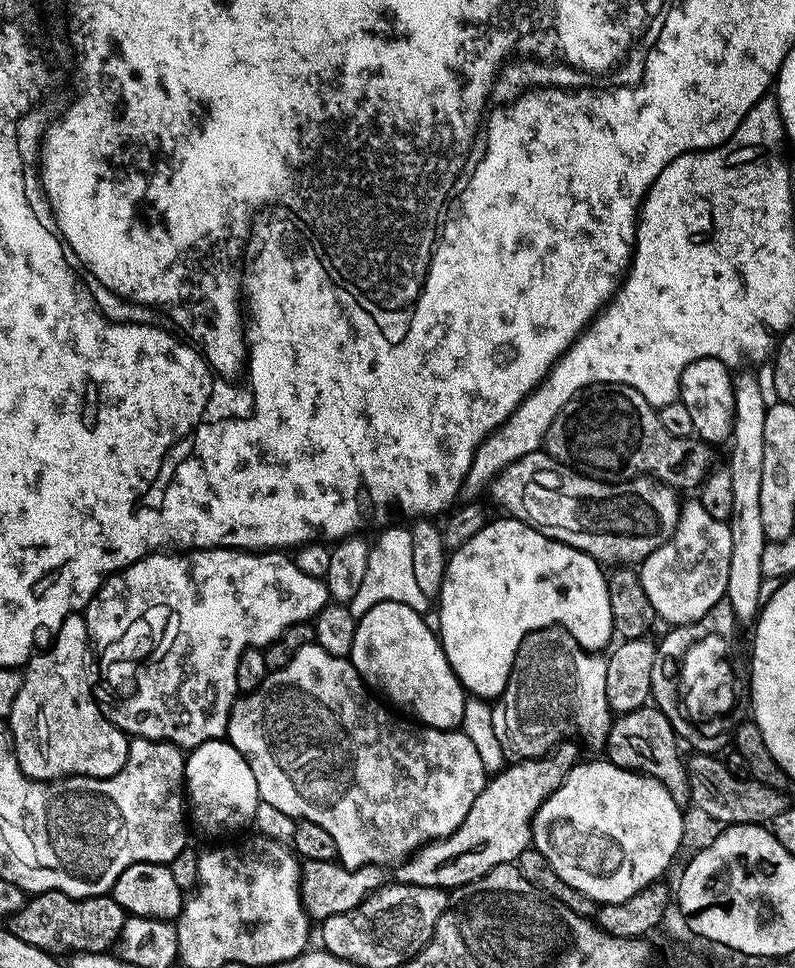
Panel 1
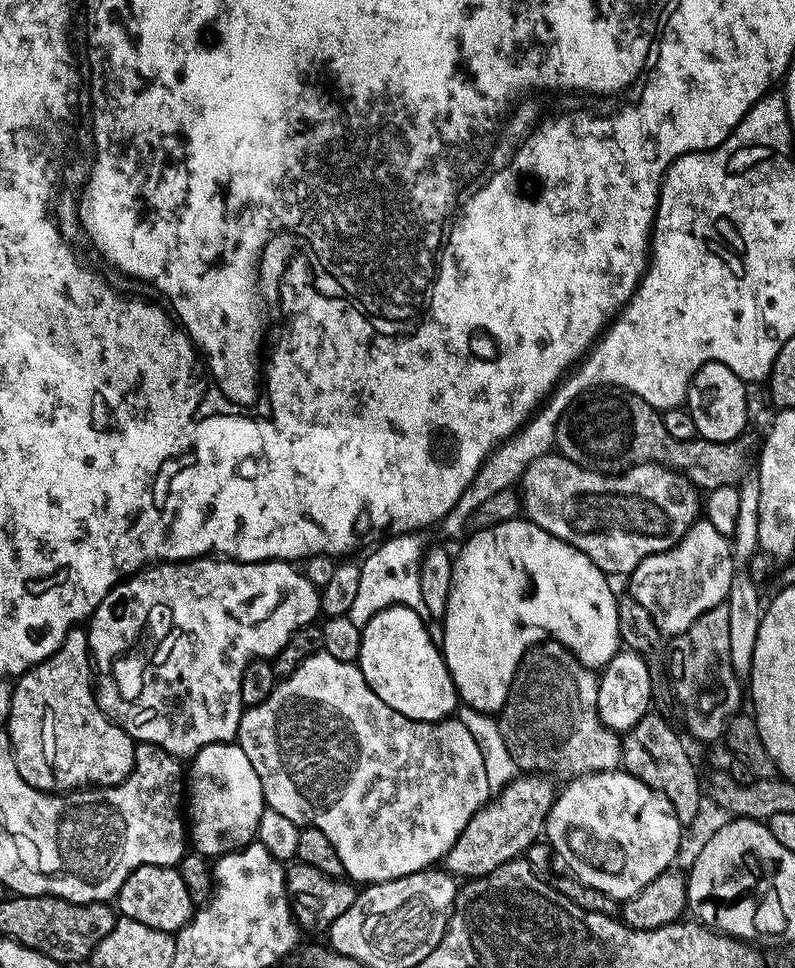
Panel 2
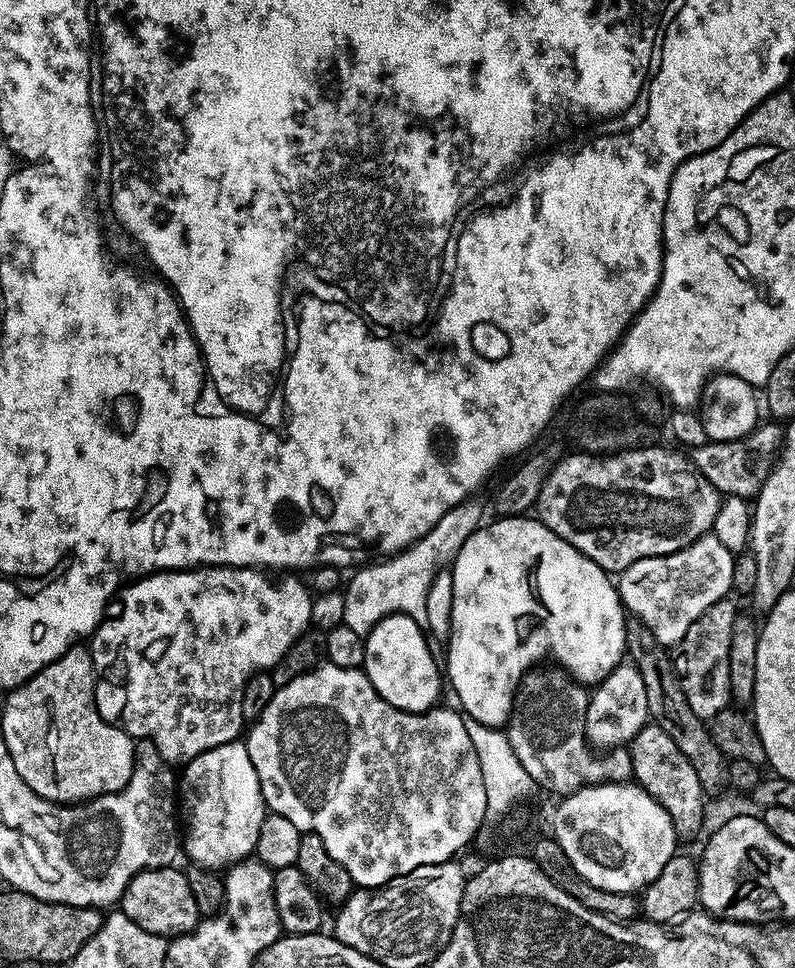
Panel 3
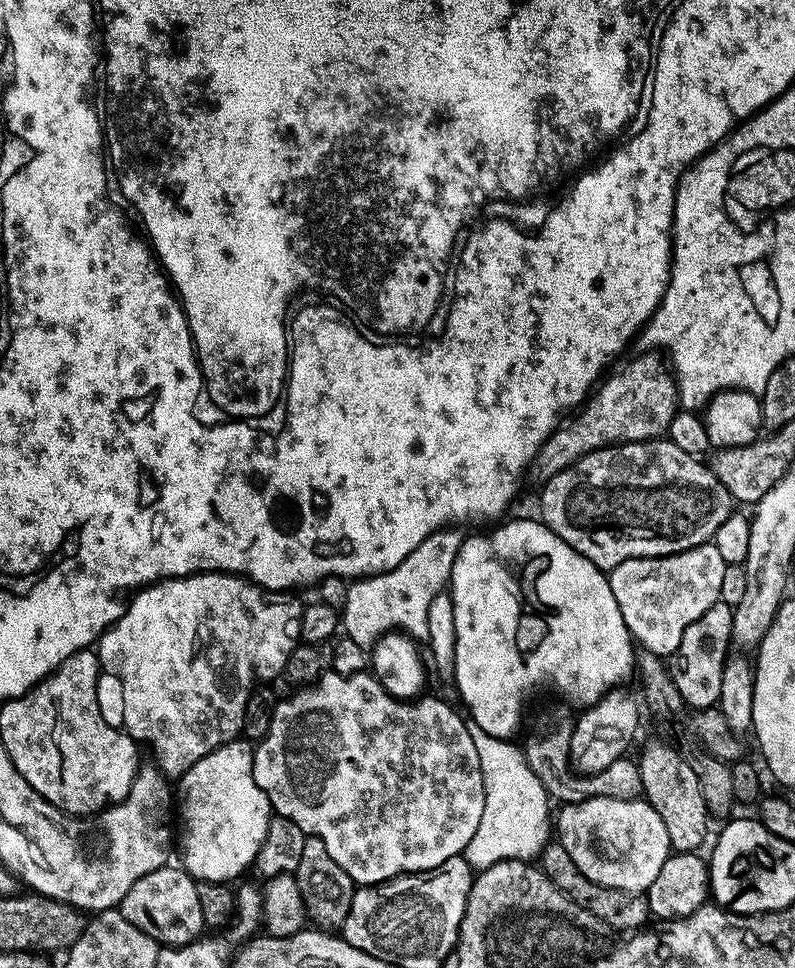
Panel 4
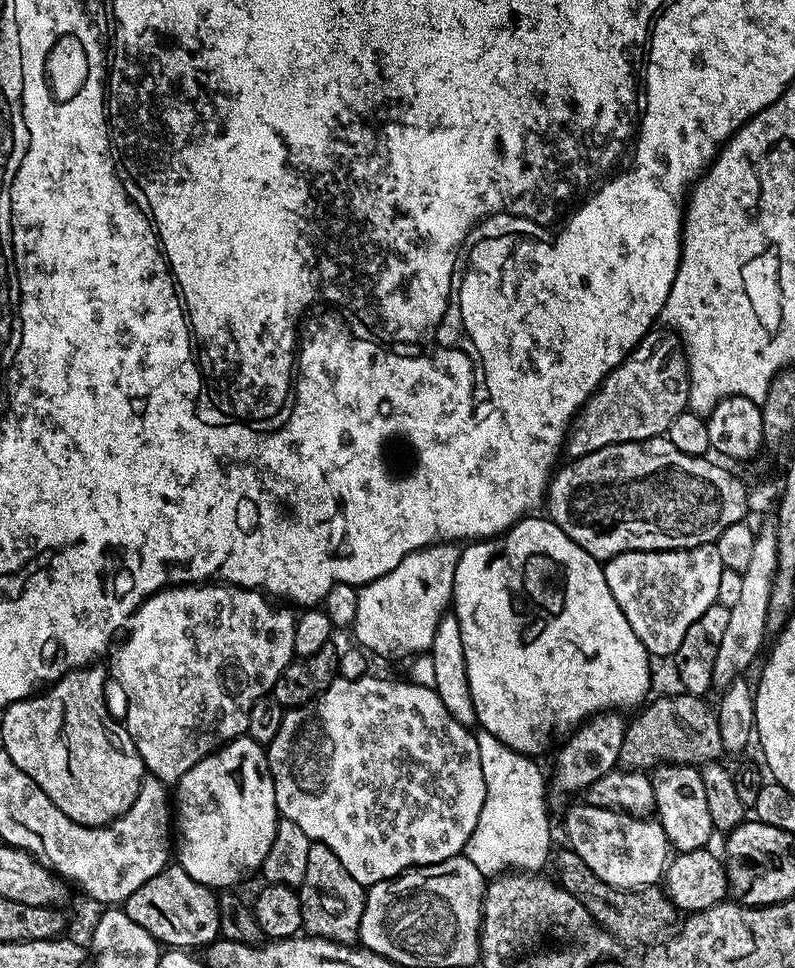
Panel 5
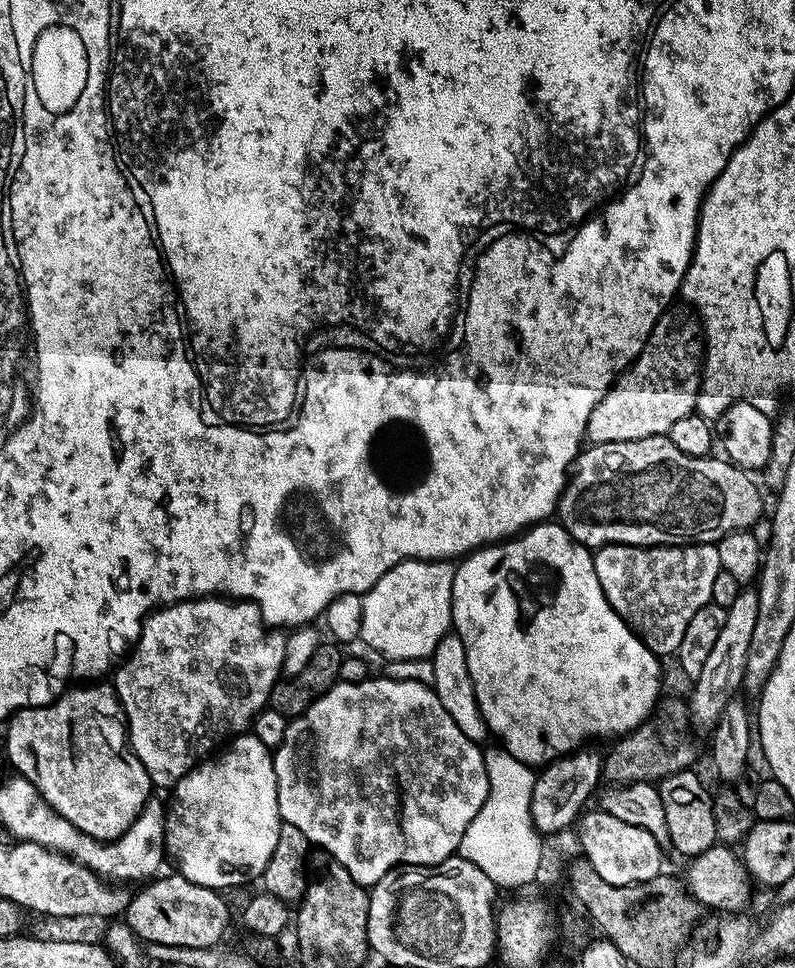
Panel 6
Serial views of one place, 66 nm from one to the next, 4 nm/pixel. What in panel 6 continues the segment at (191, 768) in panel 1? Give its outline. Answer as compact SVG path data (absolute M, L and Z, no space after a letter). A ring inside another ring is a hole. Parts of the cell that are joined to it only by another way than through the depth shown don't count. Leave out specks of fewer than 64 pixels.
M241 734L220 754L216 761L212 761L212 758L205 759L171 789L172 804L170 800L164 818L164 846L170 860L176 863L175 871L179 875L198 886L225 890L224 888L236 888L247 880L259 881L263 877L274 848L278 846L282 821L278 810L278 786L272 765L273 753L270 749L262 746L256 736Z

